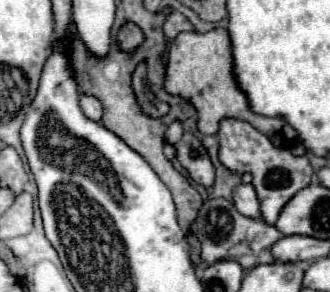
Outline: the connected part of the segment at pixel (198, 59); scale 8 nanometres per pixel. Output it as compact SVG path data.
M214 28L206 34L180 32L174 38L170 52L168 52L164 90L168 94L188 100L196 108L198 130L202 134L216 134L218 122L222 118L238 118L238 120L250 122L254 128L262 130L262 134L266 134L266 136L278 134L284 126L284 122L278 118L266 118L266 116L260 116L250 110L248 100L246 100L244 92L236 86L236 80L232 74L230 36L224 28Z

